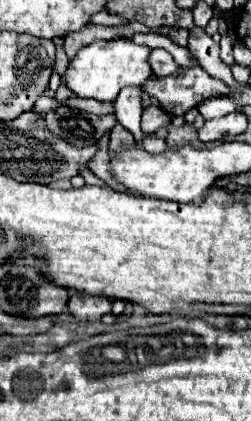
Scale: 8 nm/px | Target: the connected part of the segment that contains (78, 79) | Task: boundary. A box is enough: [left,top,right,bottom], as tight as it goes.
[62,39,152,101]

